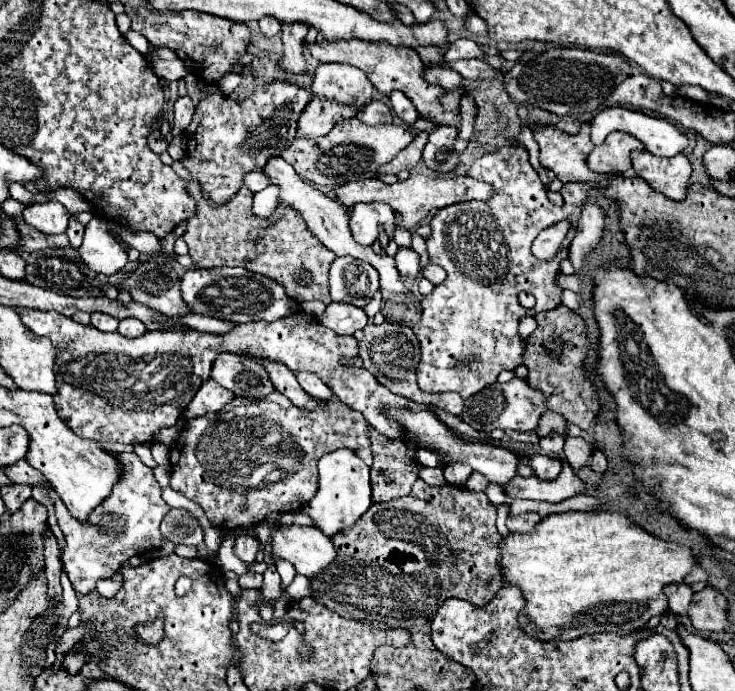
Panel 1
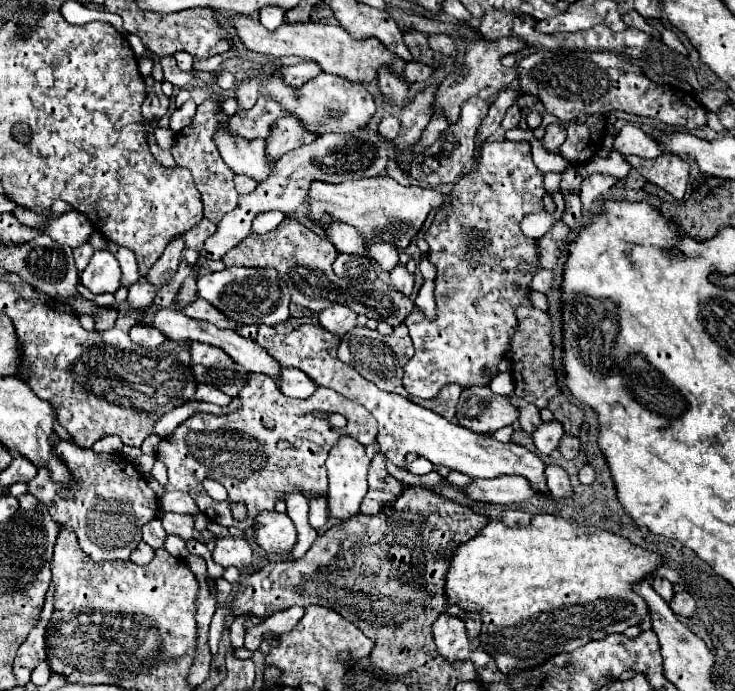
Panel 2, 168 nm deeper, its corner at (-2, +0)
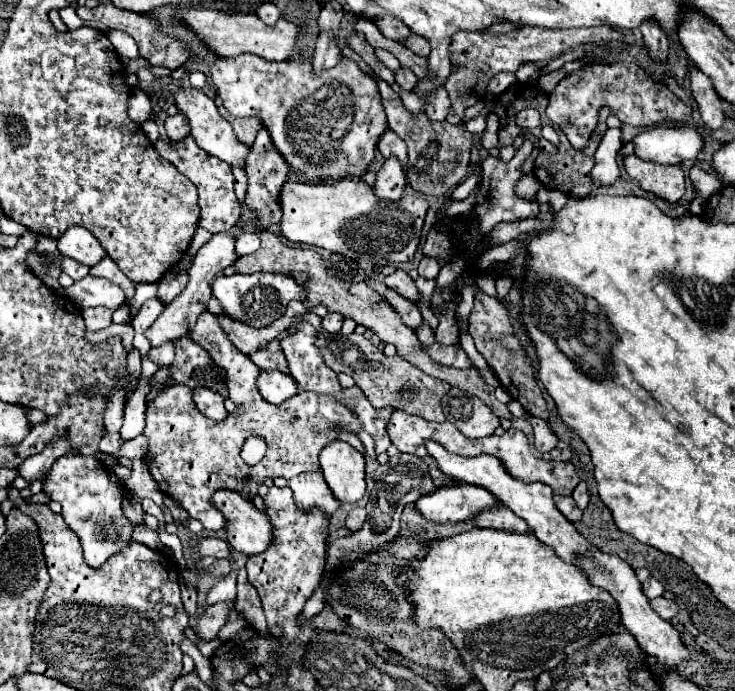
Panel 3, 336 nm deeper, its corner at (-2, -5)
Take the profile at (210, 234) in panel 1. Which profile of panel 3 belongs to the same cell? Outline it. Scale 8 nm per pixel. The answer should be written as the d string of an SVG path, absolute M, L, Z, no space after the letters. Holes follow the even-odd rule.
M262 230L260 232L262 236L262 246L260 250L256 250L254 254L248 254L248 256L242 256L240 260L234 262L234 268L238 274L252 274L252 272L280 272L280 274L288 274L292 276L294 272L306 272L308 274L308 280L302 284L302 288L306 290L306 298L304 298L304 306L308 308L314 308L314 306L326 306L328 312L340 312L344 314L344 318L352 318L356 324L362 324L364 328L370 328L378 334L378 338L382 342L388 342L388 344L394 344L398 354L404 356L410 364L414 364L416 368L420 368L422 372L434 376L434 378L440 378L440 380L446 380L450 382L452 386L464 390L464 392L470 392L472 396L478 396L482 402L486 402L486 406L490 410L494 410L494 414L498 414L500 418L506 418L506 420L512 420L512 412L508 410L506 404L498 402L496 396L494 396L494 388L490 384L484 382L482 374L478 368L466 368L466 370L456 370L456 368L444 368L444 366L436 366L426 354L422 354L420 350L420 342L416 338L416 330L406 326L402 322L402 316L394 310L392 304L386 302L386 298L382 294L378 294L366 280L358 282L358 284L350 284L350 282L342 282L340 278L336 276L330 276L328 274L328 260L322 258L314 248L308 248L308 246L294 246L294 244L286 244L278 234L270 232L270 230Z

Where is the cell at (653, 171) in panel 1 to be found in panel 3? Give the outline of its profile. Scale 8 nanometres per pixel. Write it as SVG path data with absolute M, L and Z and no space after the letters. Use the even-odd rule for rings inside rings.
M626 156L624 168L630 178L638 180L640 188L668 202L678 202L686 192L686 176L680 164L664 166L664 164L644 162L636 156Z

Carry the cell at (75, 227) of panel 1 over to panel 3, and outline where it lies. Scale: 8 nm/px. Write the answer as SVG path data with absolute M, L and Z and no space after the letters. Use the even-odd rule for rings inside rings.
M62 258L62 266L64 266L64 274L68 274L72 280L82 280L90 272L88 266L84 266L72 258Z

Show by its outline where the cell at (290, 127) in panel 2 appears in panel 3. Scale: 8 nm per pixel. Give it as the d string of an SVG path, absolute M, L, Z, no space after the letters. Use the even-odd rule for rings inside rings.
M262 128L256 134L256 142L252 144L252 154L248 156L248 194L246 194L246 206L252 206L252 210L258 212L258 224L260 228L268 228L272 224L278 224L282 218L282 206L280 206L280 190L282 184L288 180L290 166L284 160L284 156L276 150L270 134L266 128Z

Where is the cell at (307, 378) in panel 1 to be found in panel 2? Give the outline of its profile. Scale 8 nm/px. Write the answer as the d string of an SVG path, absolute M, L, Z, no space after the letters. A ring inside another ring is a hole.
M282 369L280 381L276 383L278 383L278 389L292 399L308 399L316 391L314 381L300 369Z

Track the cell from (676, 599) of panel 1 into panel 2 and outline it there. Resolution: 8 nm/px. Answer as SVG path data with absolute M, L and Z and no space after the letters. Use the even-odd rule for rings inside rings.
M654 577L652 581L652 589L656 589L656 593L664 599L664 601L670 601L674 591L672 591L672 583L668 579L662 579L662 577Z

